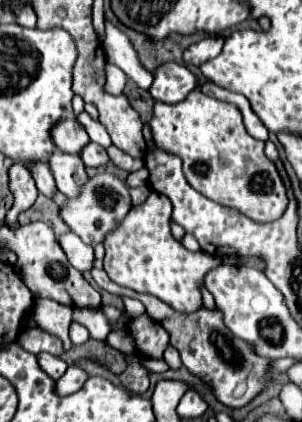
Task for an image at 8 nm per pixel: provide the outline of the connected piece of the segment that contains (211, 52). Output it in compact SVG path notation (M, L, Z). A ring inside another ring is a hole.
M203 37L197 43L191 43L183 51L183 63L185 65L201 65L211 59L214 59L223 51L223 37Z

